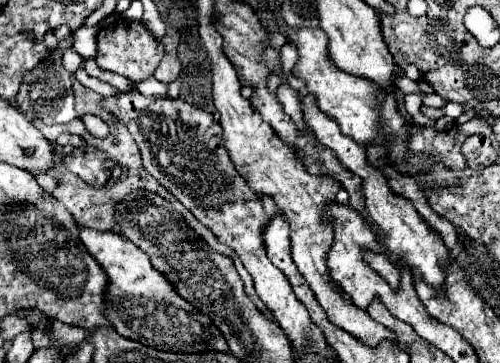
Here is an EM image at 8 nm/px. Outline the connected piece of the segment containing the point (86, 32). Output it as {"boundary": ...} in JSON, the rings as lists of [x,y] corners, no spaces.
{"boundary":[[[84,26],[78,28],[74,34],[74,50],[84,58],[94,58],[96,54],[96,32],[100,30],[100,26]]]}

